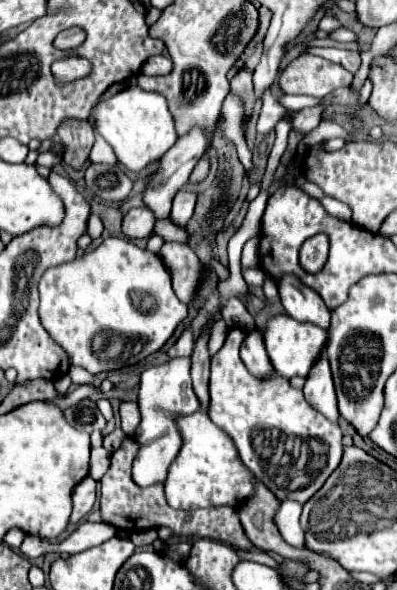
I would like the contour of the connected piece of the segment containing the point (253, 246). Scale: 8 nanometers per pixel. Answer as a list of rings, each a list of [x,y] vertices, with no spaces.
[[[259,236],[251,238],[245,248],[243,248],[243,258],[241,258],[243,268],[255,268],[259,266]]]

